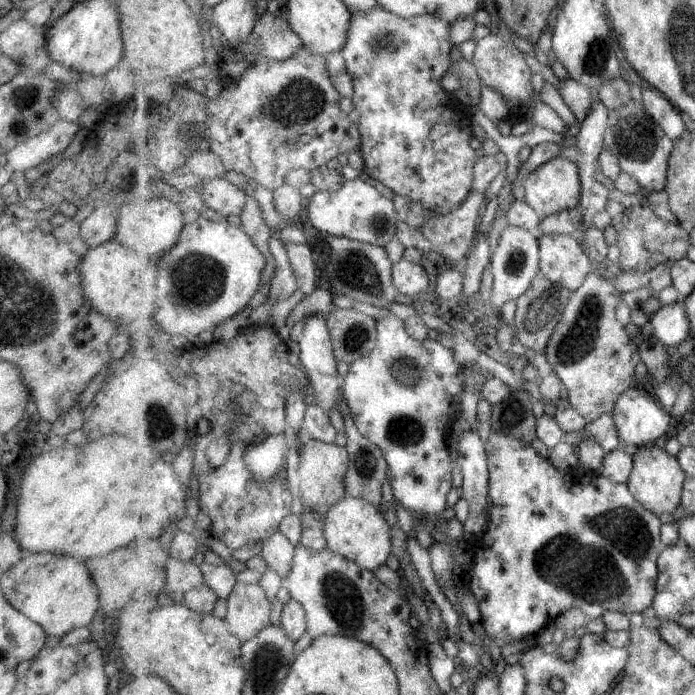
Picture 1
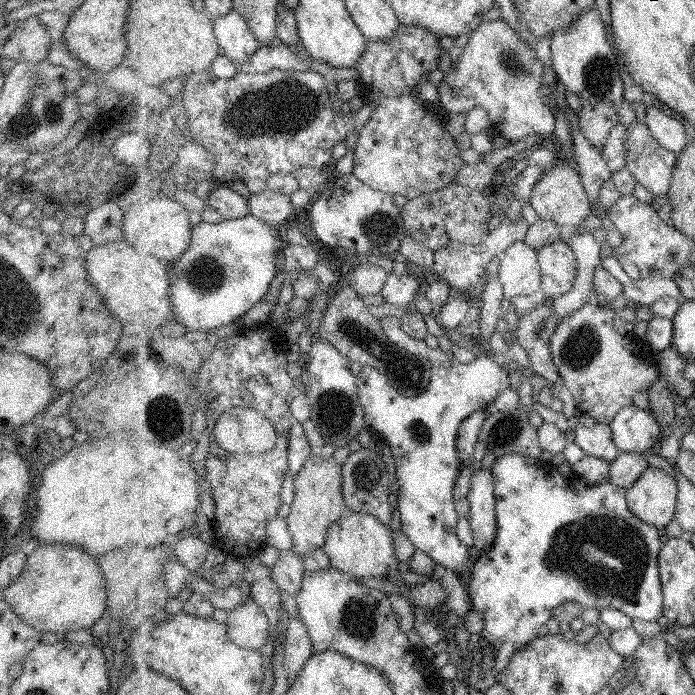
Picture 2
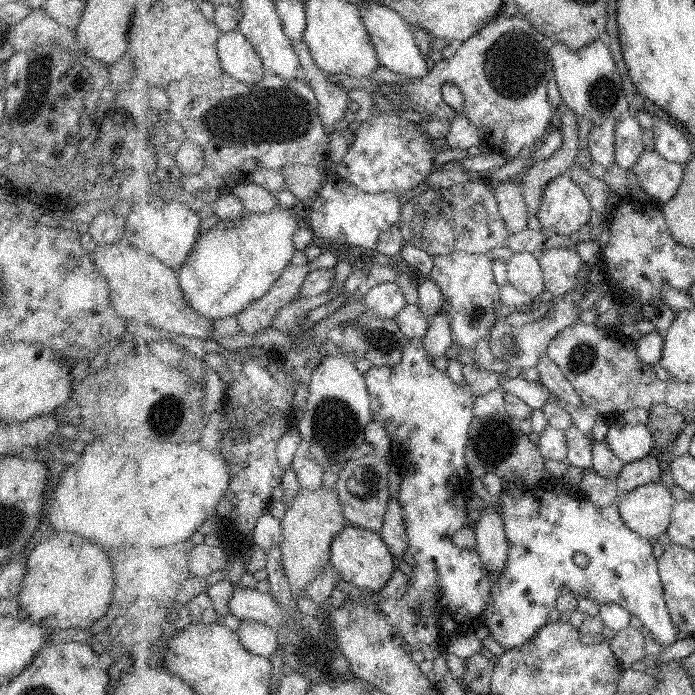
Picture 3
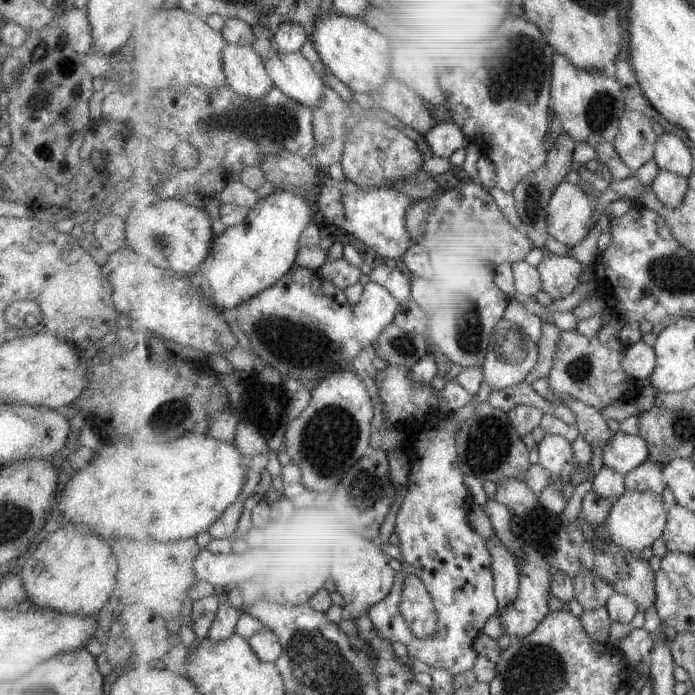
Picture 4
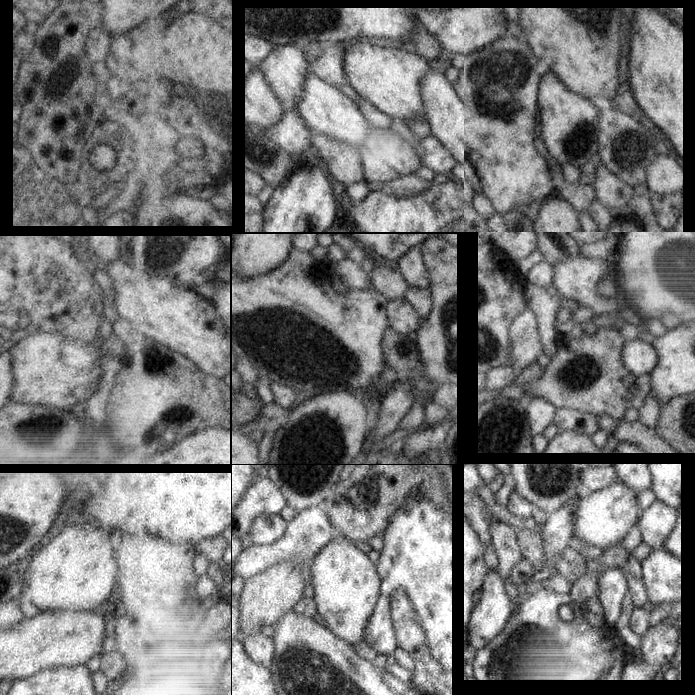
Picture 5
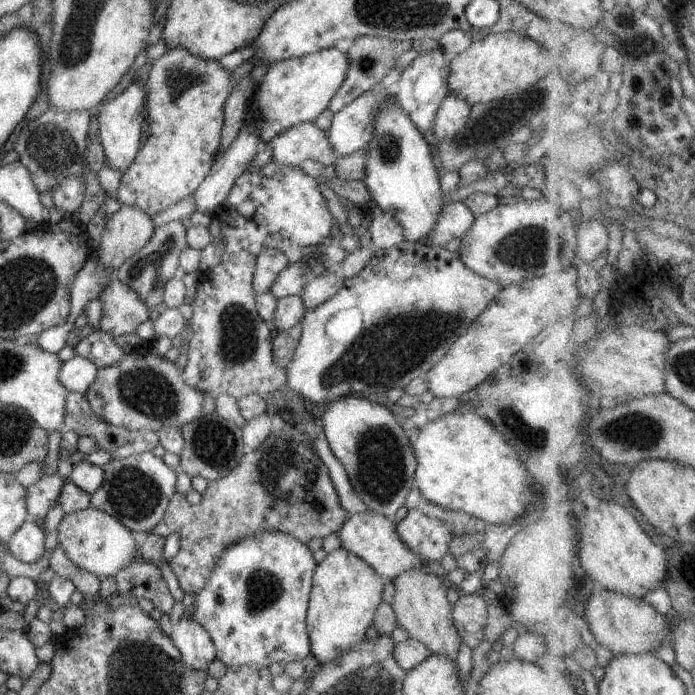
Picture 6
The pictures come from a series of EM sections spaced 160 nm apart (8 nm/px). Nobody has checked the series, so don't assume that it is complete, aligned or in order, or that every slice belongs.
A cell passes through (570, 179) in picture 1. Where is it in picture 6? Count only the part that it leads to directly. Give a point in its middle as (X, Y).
(123, 234)

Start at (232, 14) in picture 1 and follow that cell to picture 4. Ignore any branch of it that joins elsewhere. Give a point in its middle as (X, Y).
(245, 70)

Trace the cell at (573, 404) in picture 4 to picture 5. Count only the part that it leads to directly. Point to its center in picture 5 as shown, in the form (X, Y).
(638, 433)

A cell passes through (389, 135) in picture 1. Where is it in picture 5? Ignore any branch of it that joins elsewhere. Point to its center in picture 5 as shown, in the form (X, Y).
(386, 156)

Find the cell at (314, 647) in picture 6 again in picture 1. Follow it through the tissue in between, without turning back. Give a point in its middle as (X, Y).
(354, 527)

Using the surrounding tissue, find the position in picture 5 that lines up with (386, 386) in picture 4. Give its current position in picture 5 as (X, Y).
(379, 388)

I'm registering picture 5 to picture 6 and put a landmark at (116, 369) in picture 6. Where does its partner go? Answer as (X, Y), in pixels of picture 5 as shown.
(592, 359)

